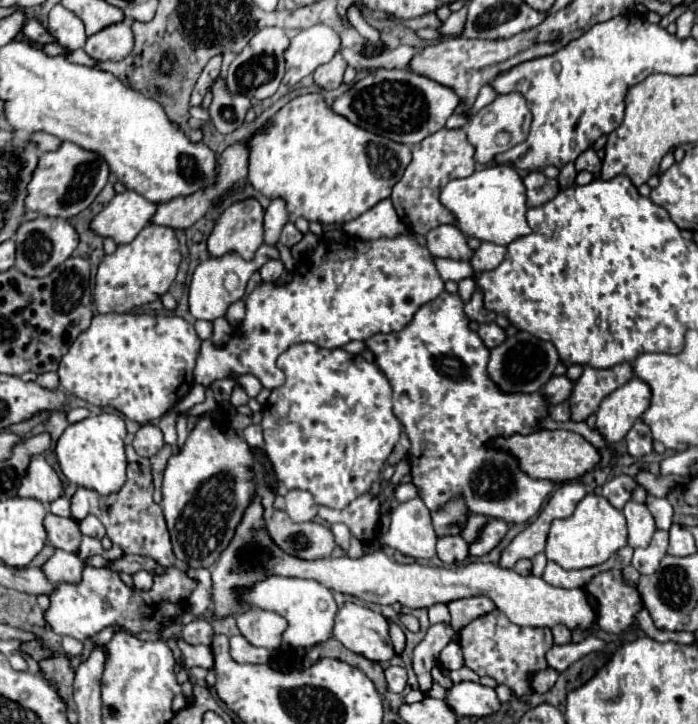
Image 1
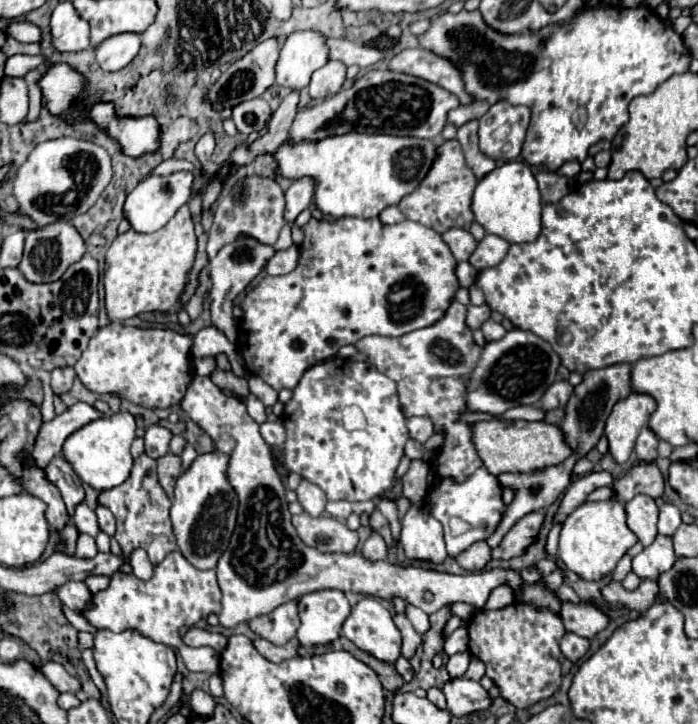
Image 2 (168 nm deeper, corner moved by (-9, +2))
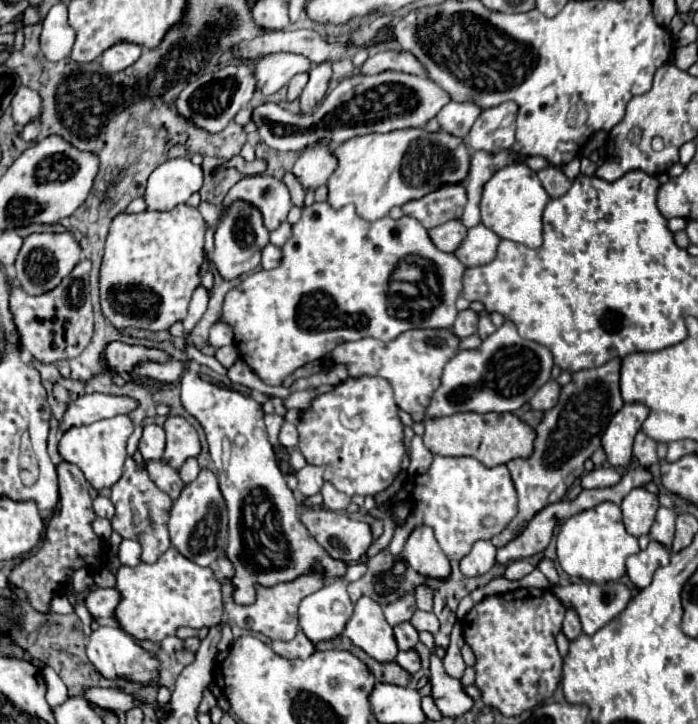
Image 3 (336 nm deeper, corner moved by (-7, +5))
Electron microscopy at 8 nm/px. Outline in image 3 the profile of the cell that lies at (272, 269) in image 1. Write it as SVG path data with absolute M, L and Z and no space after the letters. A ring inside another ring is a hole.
M267 245L265 249L263 249L263 259L261 259L261 267L263 269L275 269L275 265L279 265L279 261L281 261L281 249L279 247L275 247L275 245Z

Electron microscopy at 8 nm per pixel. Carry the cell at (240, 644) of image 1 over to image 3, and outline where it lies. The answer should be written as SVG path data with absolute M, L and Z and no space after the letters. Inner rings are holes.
M299 631L297 637L291 641L273 641L271 647L275 653L279 653L281 657L287 657L287 659L305 659L315 651L313 643L305 637L303 631Z

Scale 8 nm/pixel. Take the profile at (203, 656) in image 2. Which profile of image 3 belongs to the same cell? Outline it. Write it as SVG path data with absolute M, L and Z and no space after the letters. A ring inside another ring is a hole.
M167 549L159 561L153 565L139 563L135 567L121 567L117 573L117 589L123 593L123 601L119 603L119 609L115 611L115 619L121 623L121 627L133 635L139 641L161 641L163 637L175 635L179 627L215 627L223 621L223 603L221 603L221 585L213 577L213 571L209 567L199 567L193 561L185 559L177 549Z

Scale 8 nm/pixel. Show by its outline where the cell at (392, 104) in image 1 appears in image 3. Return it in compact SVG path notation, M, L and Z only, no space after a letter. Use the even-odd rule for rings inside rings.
M383 71L377 75L353 75L343 79L333 91L325 95L315 113L309 115L293 115L275 103L265 103L253 109L253 123L257 123L261 139L279 151L299 151L307 145L315 145L315 141L327 141L339 147L345 141L367 133L389 133L395 129L423 127L449 101L451 97L429 77Z

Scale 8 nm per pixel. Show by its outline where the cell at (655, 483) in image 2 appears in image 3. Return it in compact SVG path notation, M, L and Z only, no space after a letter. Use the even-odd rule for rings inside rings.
M637 467L637 469L629 469L629 473L623 475L621 483L619 483L619 485L613 485L611 489L591 489L591 491L583 489L573 501L571 501L571 499L563 499L563 501L559 501L559 503L547 505L545 509L541 509L541 511L529 521L527 529L525 529L519 537L515 537L513 541L509 541L505 547L497 549L497 563L507 565L507 563L511 563L511 561L527 559L527 557L531 557L531 555L543 553L545 547L549 545L551 537L553 537L553 529L555 529L557 523L563 523L565 519L569 519L569 517L573 517L575 513L581 513L581 511L585 511L585 509L593 509L593 507L597 507L597 505L603 503L603 501L611 501L611 503L619 505L619 503L623 501L623 497L625 497L631 489L635 489L635 487L643 487L643 485L649 483L649 481L651 481L651 473L649 473L645 467Z

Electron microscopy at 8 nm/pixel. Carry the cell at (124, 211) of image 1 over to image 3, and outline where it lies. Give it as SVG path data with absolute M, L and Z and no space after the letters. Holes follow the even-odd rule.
M169 159L159 165L147 183L145 201L147 209L167 211L179 203L185 203L203 185L201 165L193 165L189 159Z

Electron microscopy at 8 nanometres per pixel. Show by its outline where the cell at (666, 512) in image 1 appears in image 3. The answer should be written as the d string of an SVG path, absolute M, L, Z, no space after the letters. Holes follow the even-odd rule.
M661 507L657 511L655 523L653 523L651 531L649 531L649 539L661 543L667 549L671 549L673 535L675 535L675 519L677 519L677 513L675 511L671 511L667 507Z

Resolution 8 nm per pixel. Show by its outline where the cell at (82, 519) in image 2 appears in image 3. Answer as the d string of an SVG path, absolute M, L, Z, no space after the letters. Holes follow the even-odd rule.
M95 519L95 523L93 523L93 531L101 537L101 539L109 539L111 537L111 533L113 533L113 529L111 529L111 521L109 519Z

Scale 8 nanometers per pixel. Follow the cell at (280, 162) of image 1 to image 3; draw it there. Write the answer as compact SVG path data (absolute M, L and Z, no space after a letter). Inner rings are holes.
M401 129L391 133L353 137L351 141L337 147L335 155L339 159L339 167L337 173L333 173L327 181L327 201L335 209L353 203L359 217L365 221L377 221L385 217L391 207L405 205L411 199L421 199L427 193L437 191L441 185L465 183L471 165L471 151L465 139L445 131L427 133L425 129Z

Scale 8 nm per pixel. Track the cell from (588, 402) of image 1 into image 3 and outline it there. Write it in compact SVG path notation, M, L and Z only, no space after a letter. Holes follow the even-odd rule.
M615 357L601 367L573 373L571 383L561 387L559 403L545 411L541 423L535 427L537 439L533 453L527 459L511 459L507 463L519 495L519 513L499 535L491 539L495 547L503 547L515 539L543 507L561 501L573 481L583 475L583 463L601 447L601 437L611 417L623 407L619 393L619 369L621 359Z

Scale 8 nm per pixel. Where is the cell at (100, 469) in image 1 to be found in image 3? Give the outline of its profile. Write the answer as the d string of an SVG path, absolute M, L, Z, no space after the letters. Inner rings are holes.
M127 415L101 419L101 421L95 421L91 425L71 427L63 433L63 437L59 441L59 455L63 457L63 461L77 465L85 473L87 481L97 491L105 489L105 487L113 487L121 479L123 463L127 459L125 443L127 443L131 433L133 433L133 423Z

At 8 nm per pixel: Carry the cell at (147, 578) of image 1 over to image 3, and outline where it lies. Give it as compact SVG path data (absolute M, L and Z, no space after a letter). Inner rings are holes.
M123 539L119 545L119 561L123 565L137 565L139 563L139 553L141 545L133 539Z

